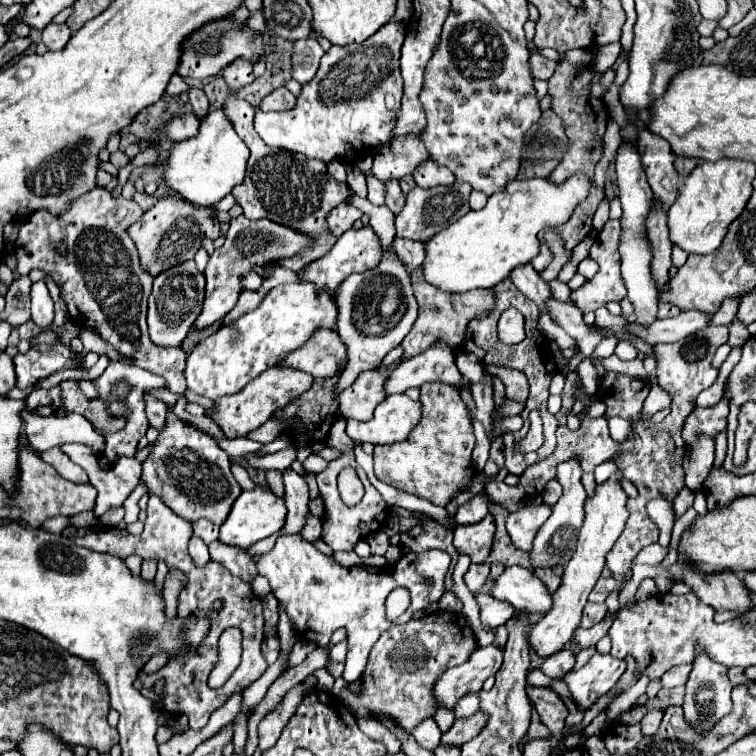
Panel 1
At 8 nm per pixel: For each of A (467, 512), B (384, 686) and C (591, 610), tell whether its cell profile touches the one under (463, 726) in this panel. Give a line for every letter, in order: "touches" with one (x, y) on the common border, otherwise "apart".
A: apart
B: apart
C: apart

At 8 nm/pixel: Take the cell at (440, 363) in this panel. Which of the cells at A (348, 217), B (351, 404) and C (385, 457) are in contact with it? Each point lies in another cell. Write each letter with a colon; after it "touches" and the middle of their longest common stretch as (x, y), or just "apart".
A: apart
B: touches (384, 383)
C: touches (442, 382)

